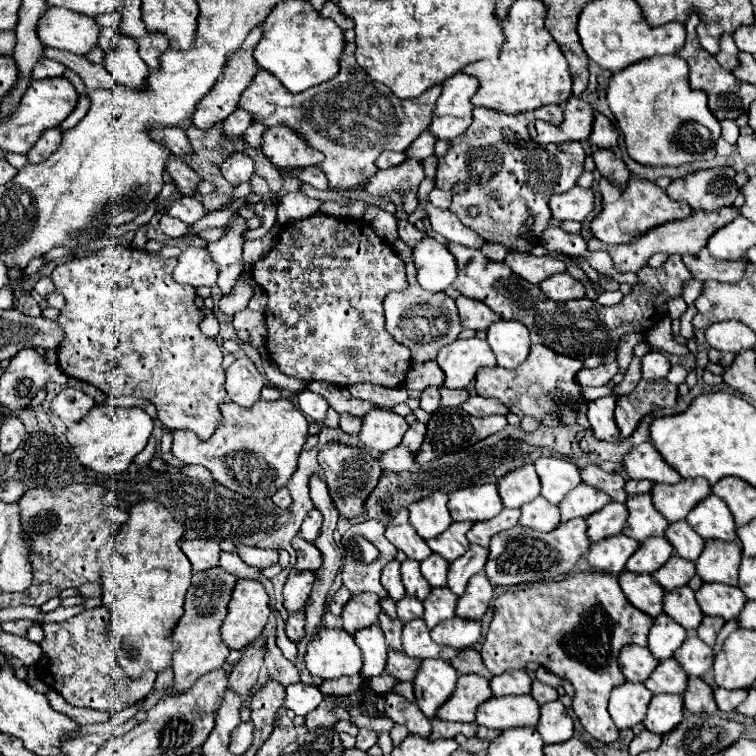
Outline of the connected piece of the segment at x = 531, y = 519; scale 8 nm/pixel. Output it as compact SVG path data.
M540 496L536 502L522 506L520 524L538 532L552 532L560 524L560 508Z

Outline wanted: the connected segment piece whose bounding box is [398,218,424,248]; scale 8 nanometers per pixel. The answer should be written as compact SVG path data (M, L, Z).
M404 218L398 220L398 234L400 234L400 240L404 240L410 248L414 248L416 242L418 242L420 238L424 238L424 234L422 234L412 222L408 222L408 220L404 220Z

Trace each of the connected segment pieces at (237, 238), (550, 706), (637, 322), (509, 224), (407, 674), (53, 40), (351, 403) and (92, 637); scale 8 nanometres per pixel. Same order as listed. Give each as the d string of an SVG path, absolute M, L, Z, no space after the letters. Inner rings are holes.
M242 216L232 218L232 222L228 222L228 226L224 228L224 234L220 240L210 242L206 248L212 254L212 258L218 262L220 266L220 274L218 274L218 286L222 290L222 294L230 294L232 286L236 284L238 276L244 270L244 262L242 262L242 246L246 242L244 234L248 232L248 222Z
M560 700L548 702L540 710L542 710L542 716L536 730L540 732L544 744L558 744L572 738L574 722Z
M448 242L448 250L456 256L458 262L458 278L452 284L456 290L460 290L468 298L476 298L488 304L504 320L522 322L530 332L532 344L548 346L550 350L556 350L558 354L570 358L580 358L586 368L596 368L616 360L616 346L620 338L630 332L646 334L650 330L650 320L652 326L656 326L662 318L666 318L666 302L680 296L682 284L692 280L692 274L684 266L682 256L672 254L668 262L660 268L644 266L638 272L640 284L616 306L600 306L598 302L588 298L552 302L548 296L544 296L538 284L524 282L524 278L512 274L512 270L504 262L492 262L480 250L466 248L454 242Z
M554 104L554 106L542 106L540 110L530 110L524 114L500 114L500 110L488 110L488 108L474 108L474 120L468 126L468 130L464 134L460 134L460 138L452 140L452 146L448 150L448 154L444 158L440 158L438 164L438 174L436 174L436 186L440 190L450 190L454 184L464 182L468 184L468 192L466 194L454 194L452 196L452 204L450 204L450 212L454 212L460 222L464 226L468 226L470 230L474 230L476 234L480 234L486 242L498 242L502 246L506 246L510 252L532 252L532 248L536 244L540 244L542 232L546 230L552 214L548 208L548 202L552 198L552 194L562 194L566 190L570 190L572 186L576 186L576 180L580 178L580 174L584 172L584 148L582 144L548 144L548 146L538 146L538 162L528 164L528 146L536 148L536 144L532 144L532 138L528 134L528 124L534 118L542 118L554 126L558 126L560 122L564 122L564 110L562 106ZM494 142L510 142L508 146L496 146ZM490 192L498 192L500 198L492 200L488 198ZM470 206L478 206L480 214L476 218L468 216L468 208ZM534 216L534 224L528 228L526 220Z
M390 650L388 652L388 664L386 664L386 672L392 674L398 680L408 680L412 682L416 672L420 668L420 660L418 658L410 658L408 654L404 654L402 650Z
M54 6L46 10L38 24L38 36L46 46L78 56L86 56L98 46L98 32L100 26L94 18L84 18L84 14Z
M310 382L308 388L310 388L312 392L322 394L336 412L350 412L350 414L354 414L354 416L364 416L364 414L368 414L372 408L378 408L378 406L372 404L372 402L352 398L352 394L348 392L348 388L338 388L338 386L332 386L332 384L328 384L328 382Z
M98 606L92 610L84 610L82 614L64 622L42 624L44 630L44 640L40 642L42 658L36 666L36 672L40 680L48 688L62 694L68 704L92 710L106 710L114 714L142 700L148 692L152 692L156 674L146 672L136 682L124 676L110 648L112 638L108 634L108 622L110 622L108 610L104 606Z

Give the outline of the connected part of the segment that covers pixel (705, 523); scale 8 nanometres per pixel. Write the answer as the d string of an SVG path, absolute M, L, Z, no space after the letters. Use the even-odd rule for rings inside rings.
M714 494L702 500L686 518L686 522L704 538L724 540L724 542L736 542L736 524L732 518L732 512L728 506L724 506L724 500L716 498Z

